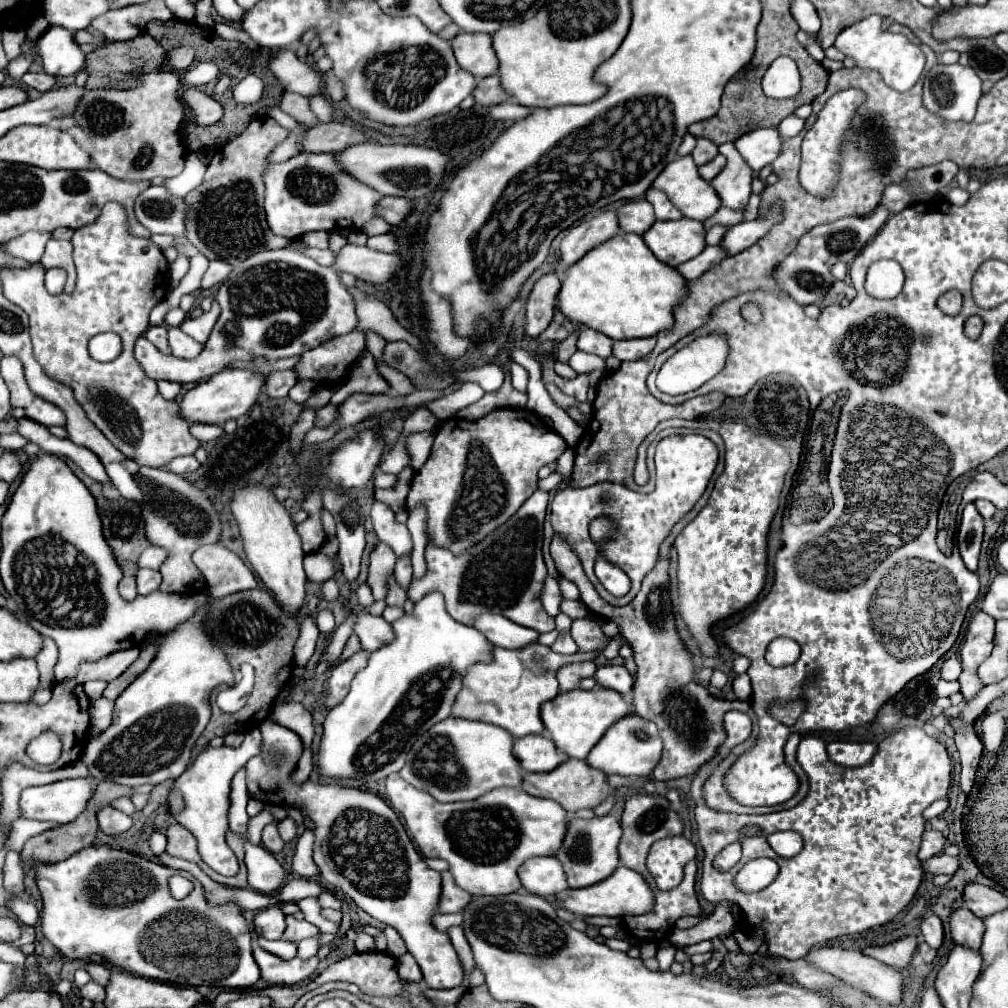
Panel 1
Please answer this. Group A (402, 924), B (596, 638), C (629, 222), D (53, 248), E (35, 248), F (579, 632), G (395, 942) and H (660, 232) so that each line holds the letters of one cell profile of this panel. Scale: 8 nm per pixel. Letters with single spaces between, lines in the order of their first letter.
A
B F
C
D
E
G
H

